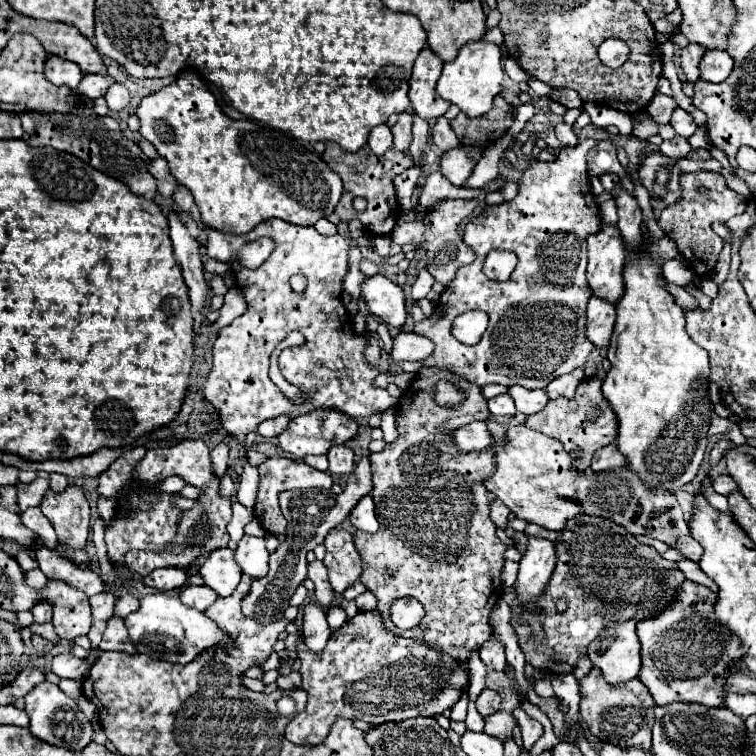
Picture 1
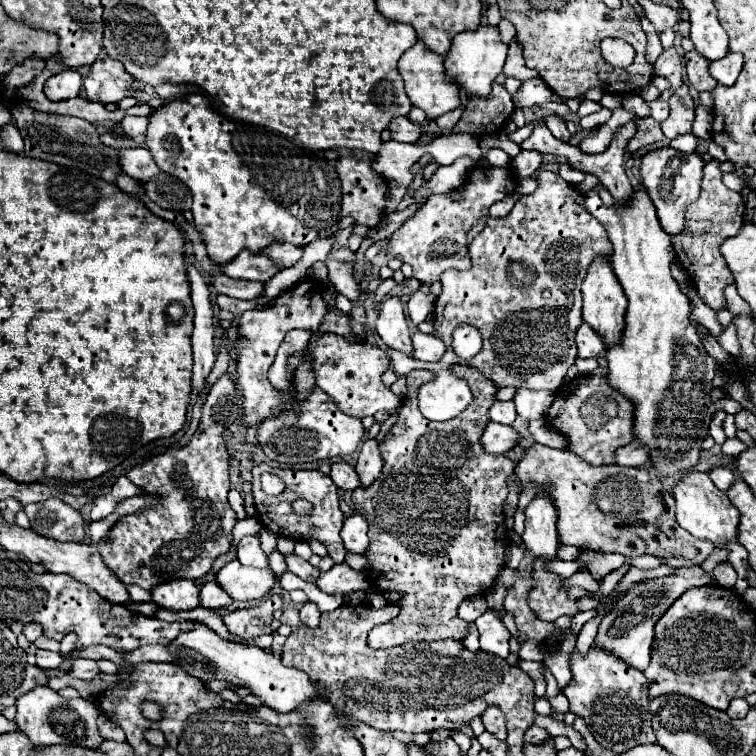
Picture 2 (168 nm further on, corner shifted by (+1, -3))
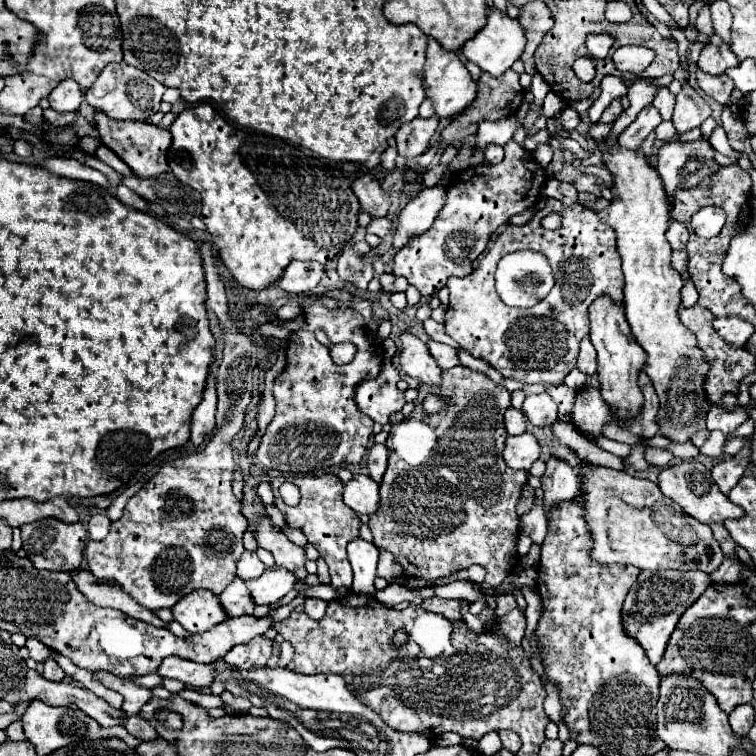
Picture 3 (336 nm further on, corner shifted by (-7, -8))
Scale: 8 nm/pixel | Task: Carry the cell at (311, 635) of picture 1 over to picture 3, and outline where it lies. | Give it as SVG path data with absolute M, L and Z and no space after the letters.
M308 597L306 603L304 603L304 611L306 611L306 615L312 617L312 619L316 619L316 621L324 617L326 607L328 607L326 601L322 601L322 599L314 599L314 597Z

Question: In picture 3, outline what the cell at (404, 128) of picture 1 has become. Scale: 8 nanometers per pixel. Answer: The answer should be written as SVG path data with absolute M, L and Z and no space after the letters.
M416 117L414 121L402 125L396 133L396 149L402 157L412 159L420 153L424 153L430 147L430 137L436 133L438 129L438 117L430 117L430 119L422 119Z

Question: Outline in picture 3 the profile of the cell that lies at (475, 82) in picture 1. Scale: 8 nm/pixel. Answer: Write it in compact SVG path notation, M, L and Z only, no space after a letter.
M492 9L488 13L486 27L480 29L474 39L466 41L466 45L462 47L462 53L468 61L476 63L482 71L490 73L492 77L500 77L514 65L514 61L520 59L520 55L524 53L524 45L526 45L526 37L522 33L522 25L518 21L512 21L506 13Z

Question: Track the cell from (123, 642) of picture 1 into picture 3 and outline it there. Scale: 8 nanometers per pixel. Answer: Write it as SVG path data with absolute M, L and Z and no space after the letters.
M166 657L160 663L160 675L162 677L178 679L190 687L208 687L214 681L212 669L214 669L212 665L192 663L192 661L182 659L182 657Z

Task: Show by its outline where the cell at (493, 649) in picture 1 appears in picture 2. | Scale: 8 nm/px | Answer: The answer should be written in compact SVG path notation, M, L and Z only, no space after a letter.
M486 610L482 616L476 618L476 626L480 632L480 650L492 652L500 658L508 658L510 646L508 640L512 638L502 620L496 616L494 610Z

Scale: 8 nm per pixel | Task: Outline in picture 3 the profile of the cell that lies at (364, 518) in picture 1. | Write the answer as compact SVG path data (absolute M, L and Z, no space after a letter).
M356 537L348 543L348 559L354 569L354 585L352 593L356 595L376 595L374 579L376 579L376 563L378 563L378 547L362 537Z

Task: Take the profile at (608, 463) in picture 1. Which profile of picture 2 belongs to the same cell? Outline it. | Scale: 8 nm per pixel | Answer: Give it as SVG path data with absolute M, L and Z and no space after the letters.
M632 440L630 444L618 448L616 452L616 460L620 466L642 466L644 462L648 462L648 458L650 458L648 448L638 440Z

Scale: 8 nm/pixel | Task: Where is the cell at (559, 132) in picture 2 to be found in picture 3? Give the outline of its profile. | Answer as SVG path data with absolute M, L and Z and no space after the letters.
M564 109L556 119L552 119L556 125L560 125L560 127L564 127L564 129L568 129L568 131L572 131L572 129L576 129L576 125L580 123L580 115L574 111L574 109Z

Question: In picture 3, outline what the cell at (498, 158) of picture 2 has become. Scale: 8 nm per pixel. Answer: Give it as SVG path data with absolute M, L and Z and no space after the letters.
M488 145L484 157L486 157L486 163L500 163L504 159L504 149L500 145Z

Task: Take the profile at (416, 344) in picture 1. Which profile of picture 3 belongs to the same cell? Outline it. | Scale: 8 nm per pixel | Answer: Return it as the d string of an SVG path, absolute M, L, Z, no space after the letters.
M430 341L428 349L430 349L430 355L436 359L440 369L452 369L458 365L458 357L456 357L454 347L448 347L448 345L438 343L438 341Z

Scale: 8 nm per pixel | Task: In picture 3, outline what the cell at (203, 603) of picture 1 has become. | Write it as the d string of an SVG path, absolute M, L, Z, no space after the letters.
M236 577L228 585L228 589L224 589L224 593L218 595L218 599L230 617L252 615L252 611L254 611L254 601L252 601L252 597L250 597L250 593L240 577Z

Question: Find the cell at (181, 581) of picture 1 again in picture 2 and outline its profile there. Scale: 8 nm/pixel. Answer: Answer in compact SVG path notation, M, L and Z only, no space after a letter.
M172 580L172 584L160 584L152 590L152 600L160 608L182 612L200 606L200 588L194 580Z

